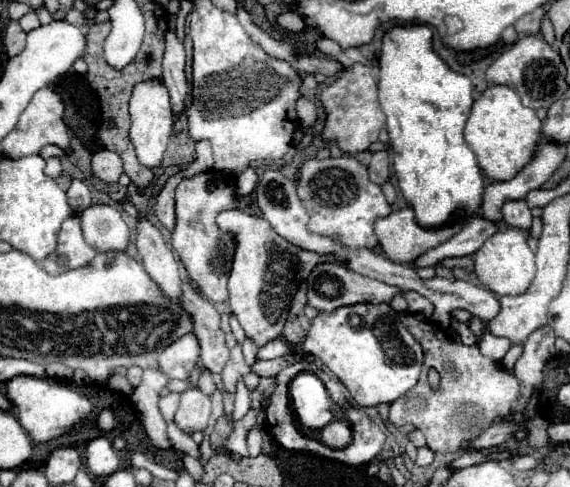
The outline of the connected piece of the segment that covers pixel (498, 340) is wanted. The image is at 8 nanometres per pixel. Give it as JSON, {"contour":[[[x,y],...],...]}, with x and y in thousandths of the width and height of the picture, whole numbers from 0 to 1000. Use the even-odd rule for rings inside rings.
{"contour":[[[851,680],[840,696],[840,717],[851,733],[865,737],[865,741],[879,741],[882,729],[893,721],[896,713],[896,700],[886,696],[886,692],[872,692],[872,688],[861,688],[858,680]]]}

